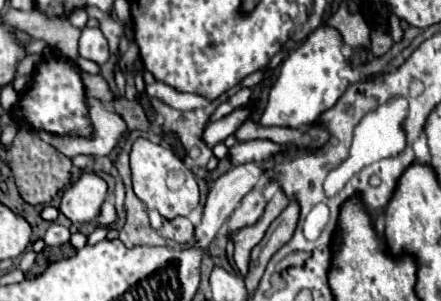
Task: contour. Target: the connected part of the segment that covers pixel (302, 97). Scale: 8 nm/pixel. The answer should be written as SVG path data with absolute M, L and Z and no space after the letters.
M320 25L314 29L308 39L288 55L280 67L280 75L270 89L266 109L258 121L258 127L304 127L320 119L328 107L334 107L340 95L348 89L350 81L340 77L340 71L348 65L348 59L342 53L344 39L338 29Z

